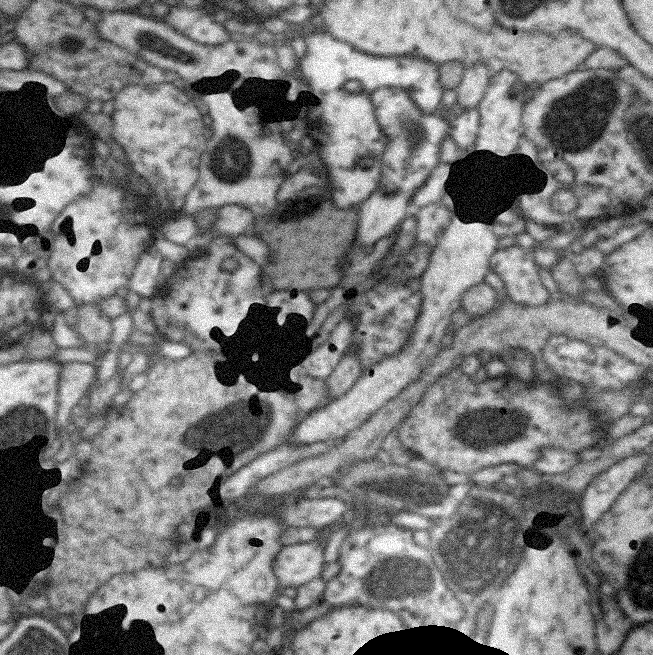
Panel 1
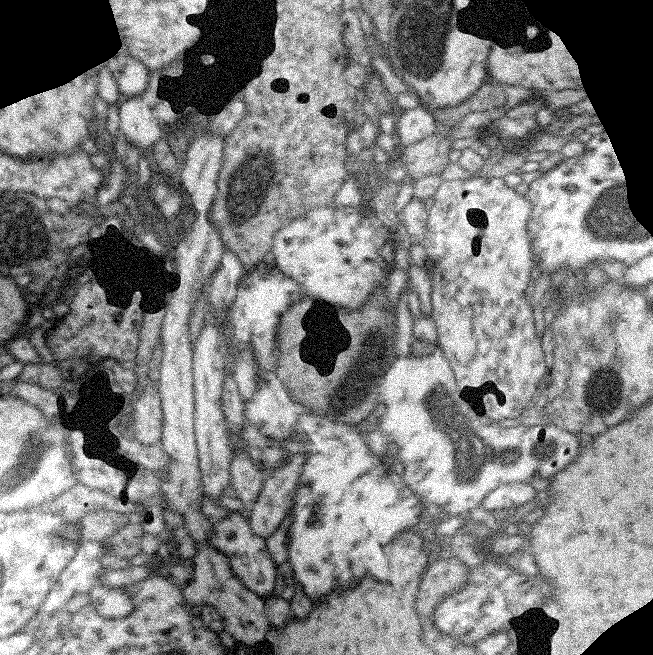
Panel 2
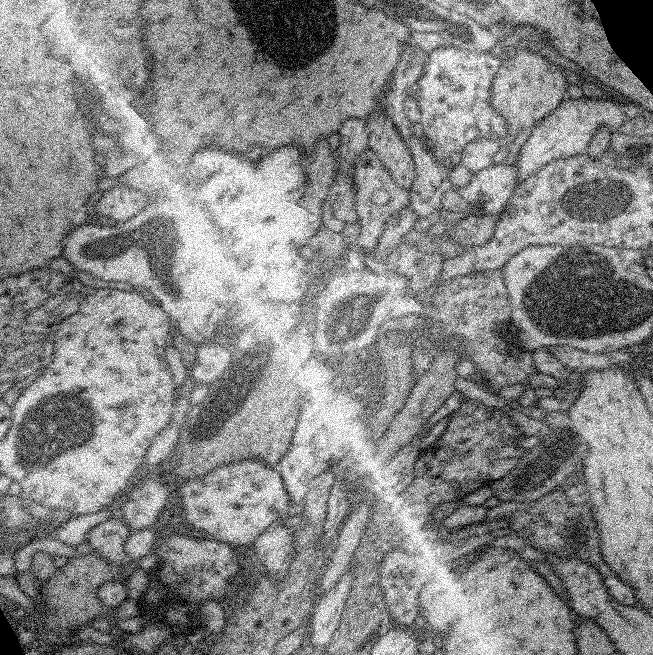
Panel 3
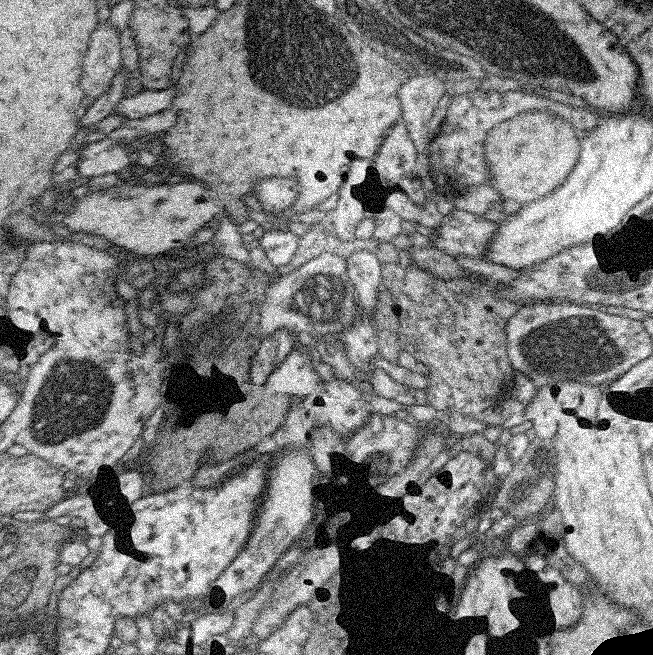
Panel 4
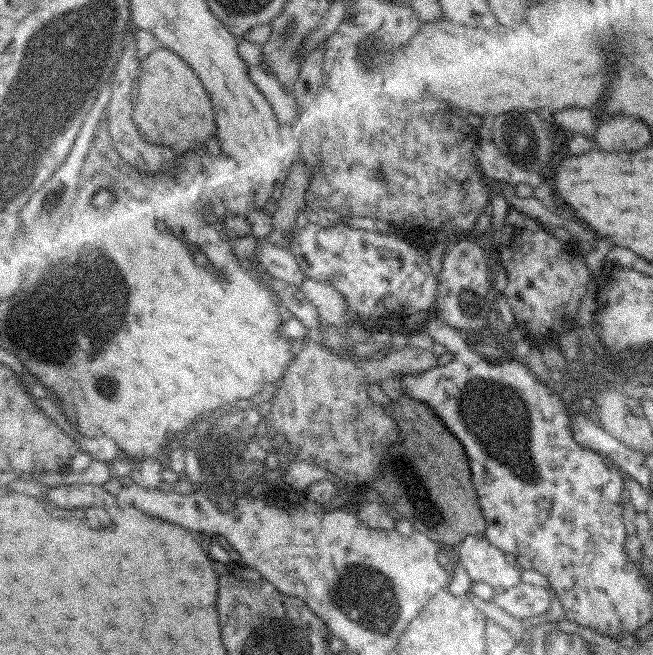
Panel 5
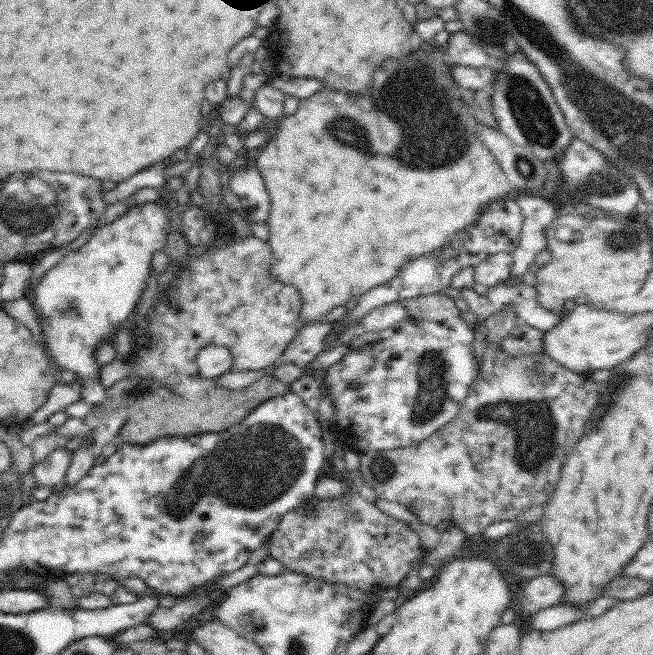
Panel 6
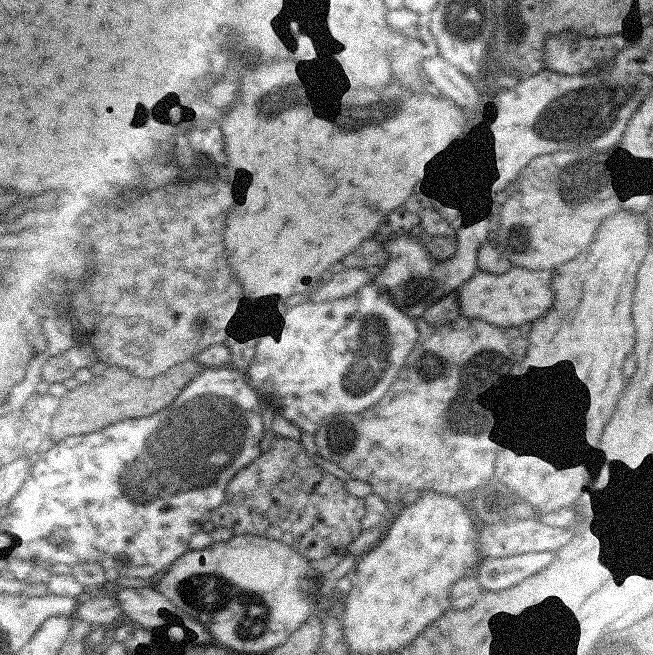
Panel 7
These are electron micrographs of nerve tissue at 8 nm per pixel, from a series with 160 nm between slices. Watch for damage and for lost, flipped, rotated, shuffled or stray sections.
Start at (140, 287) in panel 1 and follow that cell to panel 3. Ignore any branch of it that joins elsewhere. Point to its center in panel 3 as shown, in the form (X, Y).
(141, 511)

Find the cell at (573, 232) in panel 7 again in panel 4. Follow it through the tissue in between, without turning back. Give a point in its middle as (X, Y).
(523, 158)

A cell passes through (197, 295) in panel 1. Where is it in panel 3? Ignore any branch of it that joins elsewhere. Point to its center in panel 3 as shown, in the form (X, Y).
(237, 504)

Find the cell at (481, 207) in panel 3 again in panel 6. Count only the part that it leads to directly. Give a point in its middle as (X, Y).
(530, 312)

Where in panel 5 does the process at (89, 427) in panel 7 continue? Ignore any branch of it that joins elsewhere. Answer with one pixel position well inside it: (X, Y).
(427, 478)

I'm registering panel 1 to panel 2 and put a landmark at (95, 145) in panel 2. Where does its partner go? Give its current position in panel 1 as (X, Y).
(348, 571)

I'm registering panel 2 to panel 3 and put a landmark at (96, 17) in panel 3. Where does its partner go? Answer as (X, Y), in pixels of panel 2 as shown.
(470, 641)

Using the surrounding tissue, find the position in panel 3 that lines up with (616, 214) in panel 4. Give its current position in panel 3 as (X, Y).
(585, 145)

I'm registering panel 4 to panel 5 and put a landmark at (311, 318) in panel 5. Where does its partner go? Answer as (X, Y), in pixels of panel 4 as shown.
(303, 276)

